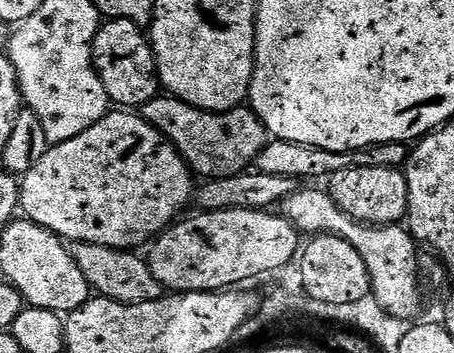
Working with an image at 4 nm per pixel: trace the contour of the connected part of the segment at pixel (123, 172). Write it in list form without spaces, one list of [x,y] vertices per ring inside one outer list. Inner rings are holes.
[[[119,108],[114,112],[109,112],[97,124],[93,124],[93,128],[81,132],[81,136],[73,136],[73,140],[54,143],[47,149],[45,156],[41,156],[41,160],[37,160],[37,164],[33,164],[33,168],[27,174],[22,175],[19,184],[19,210],[26,221],[44,226],[47,230],[53,231],[60,240],[66,240],[68,243],[88,242],[89,244],[108,246],[114,250],[131,250],[132,248],[139,248],[135,246],[141,245],[142,242],[148,241],[147,243],[150,243],[184,213],[182,210],[186,208],[187,202],[189,206],[197,189],[196,183],[191,183],[191,178],[193,179],[191,167],[176,152],[174,146],[164,138],[162,132],[149,125],[138,113]]]

